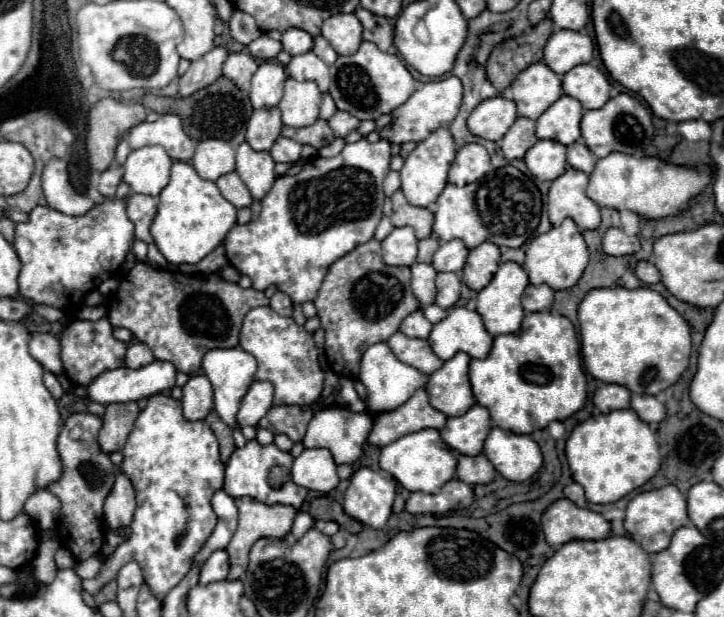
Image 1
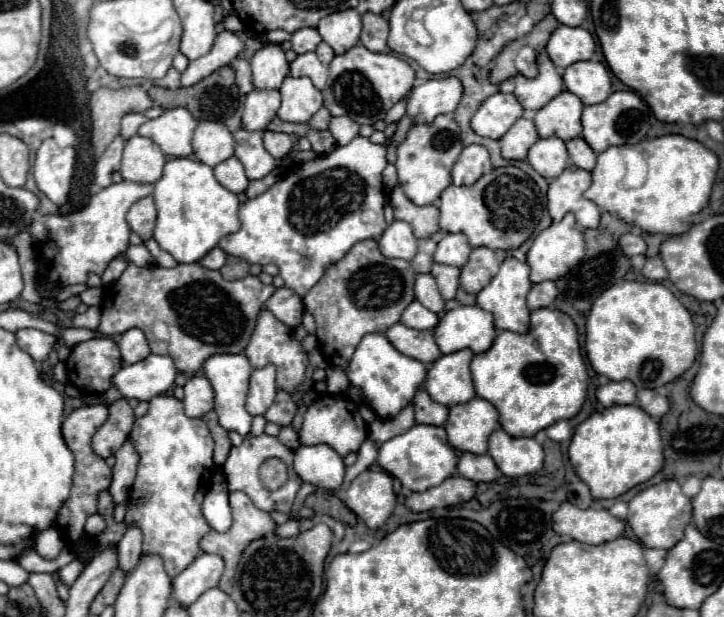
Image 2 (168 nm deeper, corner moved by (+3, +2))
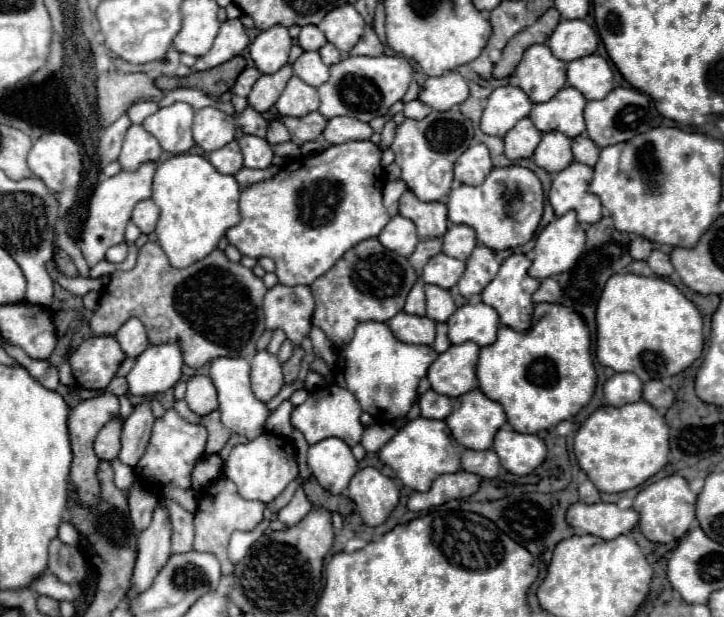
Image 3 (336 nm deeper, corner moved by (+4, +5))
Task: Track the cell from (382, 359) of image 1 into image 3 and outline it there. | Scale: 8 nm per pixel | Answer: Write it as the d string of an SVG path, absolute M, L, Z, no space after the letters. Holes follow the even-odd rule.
M359 322L351 342L341 350L345 388L355 394L363 412L375 416L377 422L391 422L407 416L417 400L419 380L437 358L437 352L425 344L399 342L385 322Z

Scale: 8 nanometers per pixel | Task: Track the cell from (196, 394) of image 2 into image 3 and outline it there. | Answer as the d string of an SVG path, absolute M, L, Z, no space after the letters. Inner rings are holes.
M193 376L193 378L187 382L185 402L187 402L189 408L191 408L195 414L199 414L199 416L217 410L217 408L219 408L217 390L215 390L211 378L209 378L209 376Z

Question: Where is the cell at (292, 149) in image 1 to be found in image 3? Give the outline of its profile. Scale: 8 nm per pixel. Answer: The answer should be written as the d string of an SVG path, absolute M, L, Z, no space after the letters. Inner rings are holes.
M271 120L269 126L267 126L267 142L269 144L279 144L279 142L287 142L291 136L289 136L289 130L283 126L283 122L279 120Z

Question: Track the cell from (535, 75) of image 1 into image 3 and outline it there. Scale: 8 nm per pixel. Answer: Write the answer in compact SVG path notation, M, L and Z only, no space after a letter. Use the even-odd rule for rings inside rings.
M545 44L529 46L515 68L519 88L535 104L551 100L565 86L565 72L567 62L555 58Z

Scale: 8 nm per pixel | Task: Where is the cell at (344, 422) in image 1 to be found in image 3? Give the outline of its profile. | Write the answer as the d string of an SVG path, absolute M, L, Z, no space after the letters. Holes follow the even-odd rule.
M331 384L331 386L309 392L309 398L291 412L291 424L305 436L305 440L309 444L321 442L323 438L337 436L343 442L347 442L349 446L355 446L361 442L361 436L365 430L359 422L359 416L361 416L361 406L359 406L357 398L349 390L345 390L345 388L339 390L337 384Z

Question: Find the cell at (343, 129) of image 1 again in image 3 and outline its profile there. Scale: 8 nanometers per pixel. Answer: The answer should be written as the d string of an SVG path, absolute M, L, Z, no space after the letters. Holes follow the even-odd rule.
M347 116L327 120L327 126L323 130L323 138L331 144L343 144L349 140L369 140L371 134L373 128L369 124Z

